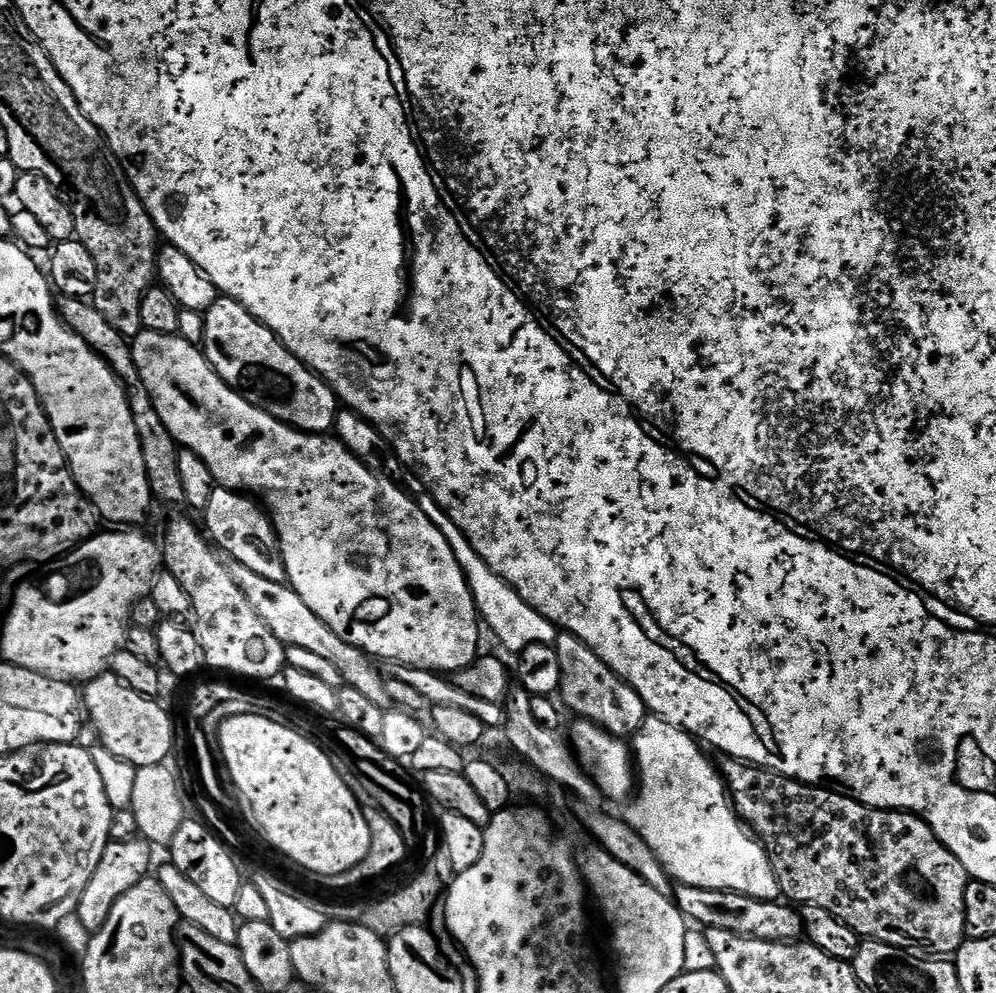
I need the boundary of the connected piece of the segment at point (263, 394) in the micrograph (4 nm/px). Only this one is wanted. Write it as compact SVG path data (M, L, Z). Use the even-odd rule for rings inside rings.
M221 295L204 313L202 351L228 385L284 424L313 434L328 434L335 429L338 397L331 386L231 296Z

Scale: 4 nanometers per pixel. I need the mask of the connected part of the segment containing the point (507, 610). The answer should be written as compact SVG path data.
M431 498L425 500L426 502L423 501L422 504L423 510L430 518L430 522L434 522L434 526L438 526L438 530L442 530L442 534L450 542L450 546L462 566L464 577L468 579L468 585L476 603L476 611L481 621L486 625L487 631L489 628L496 635L497 642L506 651L513 652L513 654L524 652L526 646L555 644L558 635L556 624L550 622L550 618L546 618L534 606L527 604L502 577L486 564L482 554L478 554L478 550L474 550L474 546L458 526L458 522L441 504L437 504Z

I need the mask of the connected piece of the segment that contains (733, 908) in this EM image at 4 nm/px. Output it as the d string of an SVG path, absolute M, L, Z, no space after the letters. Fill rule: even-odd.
M676 884L674 903L689 921L704 924L708 928L730 930L739 936L749 936L770 942L796 942L805 935L804 918L799 907L780 900L759 900L746 894L726 890L706 890L685 884Z

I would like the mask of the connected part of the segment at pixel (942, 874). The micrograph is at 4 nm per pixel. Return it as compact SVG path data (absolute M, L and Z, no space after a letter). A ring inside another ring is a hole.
M731 758L725 759L723 762L725 764L722 764L722 775L729 788L734 807L743 823L759 837L764 847L768 849L776 877L780 882L780 891L789 901L800 906L806 904L822 906L822 910L830 910L830 914L834 914L842 922L846 922L846 926L853 928L860 937L869 940L881 940L895 948L919 950L924 954L935 954L940 958L948 958L962 947L966 939L964 899L970 877L968 871L962 866L962 862L958 862L958 858L954 858L954 854L950 854L948 847L937 838L934 830L922 817L916 815L915 812L868 808L864 804L859 804L853 796L846 796L843 792L835 791L828 786L803 784L802 781L792 780L788 776L772 771L771 768L757 768L754 764Z

